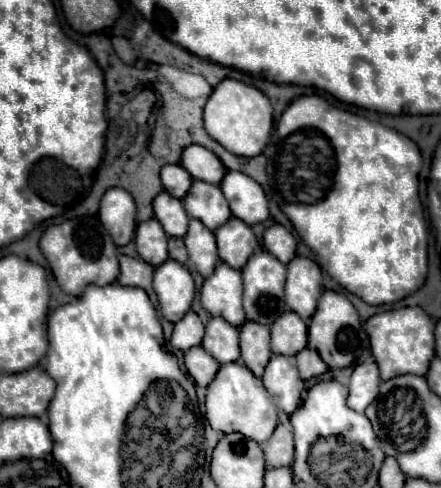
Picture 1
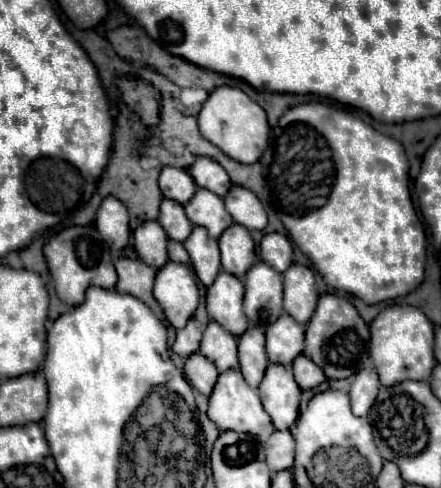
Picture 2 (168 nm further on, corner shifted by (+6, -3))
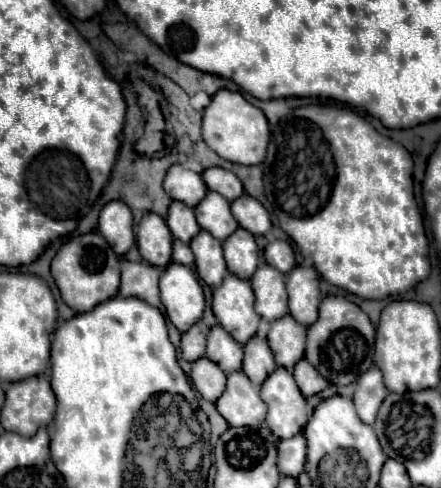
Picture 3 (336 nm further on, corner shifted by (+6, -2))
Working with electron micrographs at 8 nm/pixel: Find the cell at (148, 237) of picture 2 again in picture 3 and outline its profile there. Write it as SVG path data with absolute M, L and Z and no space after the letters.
M144 213L138 225L138 249L146 263L154 267L166 267L172 257L172 235L166 221L156 213Z

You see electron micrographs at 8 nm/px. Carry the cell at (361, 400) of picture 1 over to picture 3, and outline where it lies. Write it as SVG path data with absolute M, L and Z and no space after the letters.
M372 367L370 371L362 373L360 379L356 381L356 391L354 391L354 405L358 417L374 425L374 419L378 415L378 407L382 405L382 399L386 399L388 389L382 381L382 371L378 367Z

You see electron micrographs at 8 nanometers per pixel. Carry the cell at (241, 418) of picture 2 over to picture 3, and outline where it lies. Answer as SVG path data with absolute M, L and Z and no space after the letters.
M242 371L228 375L226 391L216 401L216 407L230 427L256 427L266 417L266 403L260 399L260 389Z

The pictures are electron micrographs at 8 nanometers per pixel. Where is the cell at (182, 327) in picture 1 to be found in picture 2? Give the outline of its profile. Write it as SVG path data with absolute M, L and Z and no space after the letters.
M190 318L188 324L186 324L186 328L176 330L176 340L172 344L172 350L178 356L188 358L190 354L198 352L200 340L202 340L202 332L204 332L204 326L196 318Z

